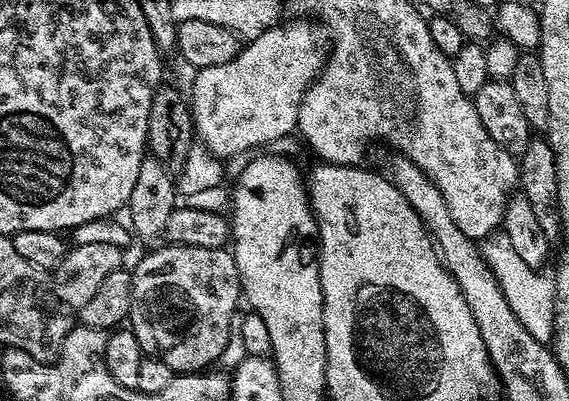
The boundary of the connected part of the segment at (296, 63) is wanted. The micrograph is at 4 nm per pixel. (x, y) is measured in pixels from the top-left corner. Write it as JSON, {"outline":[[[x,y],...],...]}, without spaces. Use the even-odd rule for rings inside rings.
{"outline":[[[311,20],[308,21],[292,21],[289,25],[277,23],[262,35],[251,38],[251,40],[241,48],[240,53],[234,59],[230,59],[230,63],[218,63],[218,67],[206,67],[195,74],[196,78],[192,81],[192,97],[190,93],[194,133],[213,156],[219,159],[236,159],[242,155],[239,153],[244,153],[247,149],[256,149],[252,151],[263,150],[260,149],[263,145],[268,145],[271,141],[280,141],[288,132],[293,132],[293,130],[296,129],[296,124],[298,123],[298,107],[302,103],[304,93],[307,91],[308,86],[315,81],[317,73],[324,68],[324,62],[326,60],[326,49],[320,46],[321,30],[319,28],[316,30],[315,27],[311,25],[313,22]]]}

